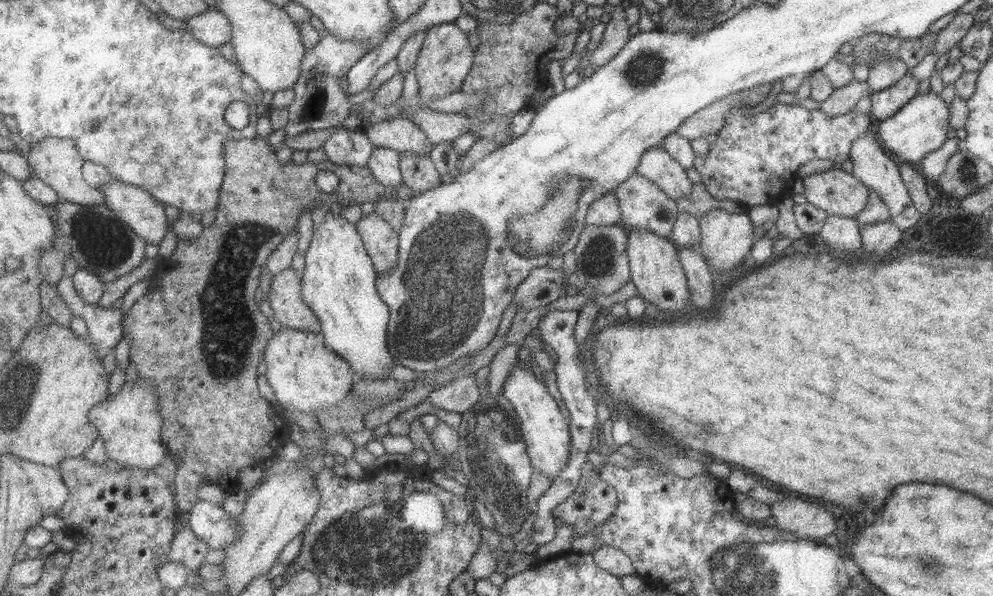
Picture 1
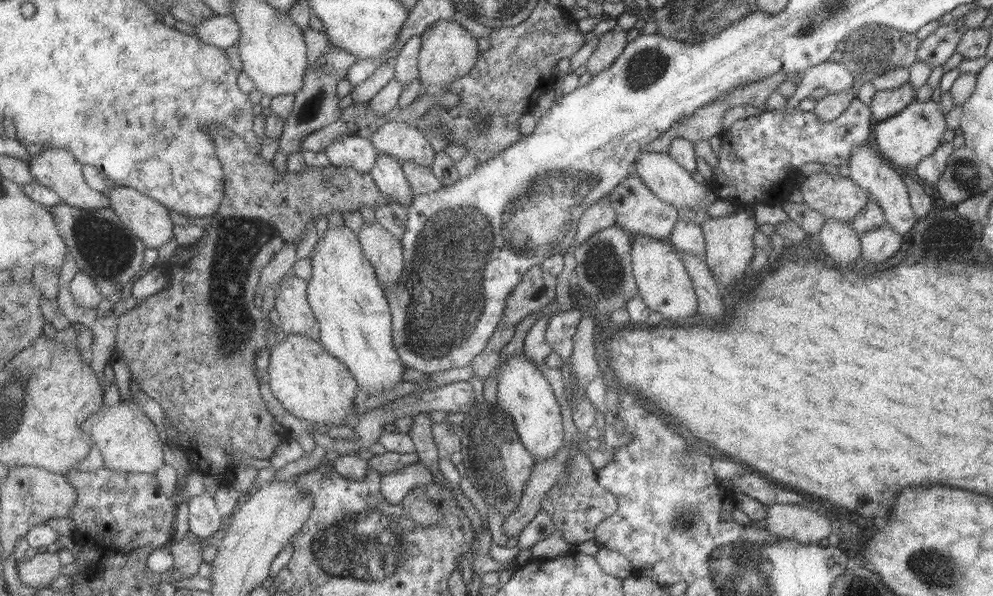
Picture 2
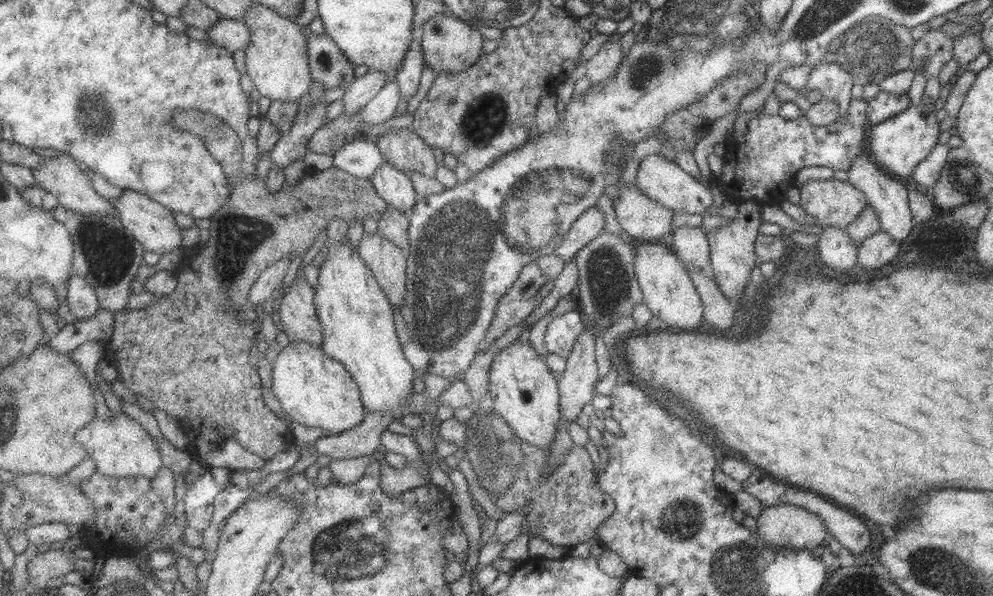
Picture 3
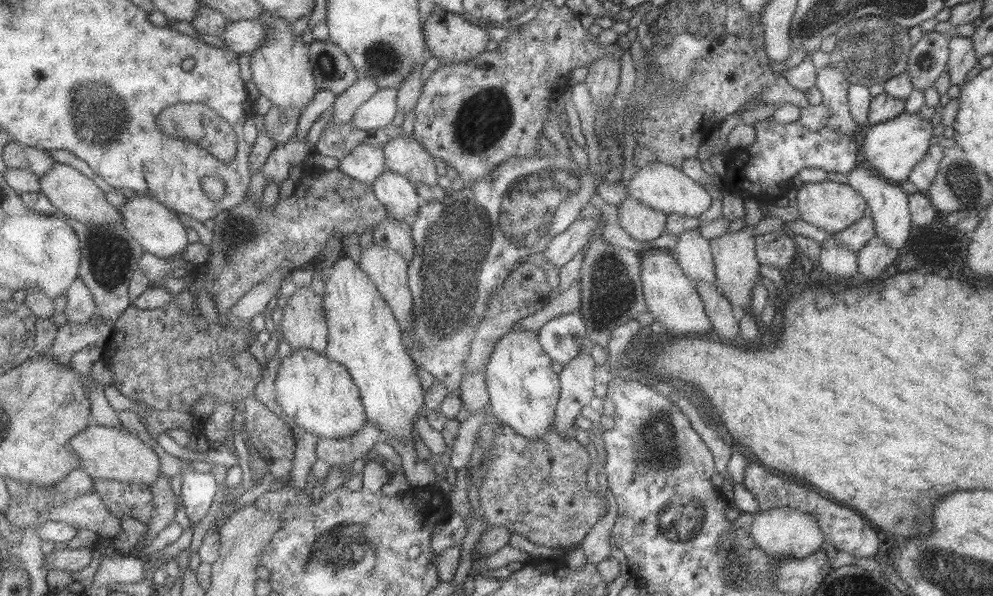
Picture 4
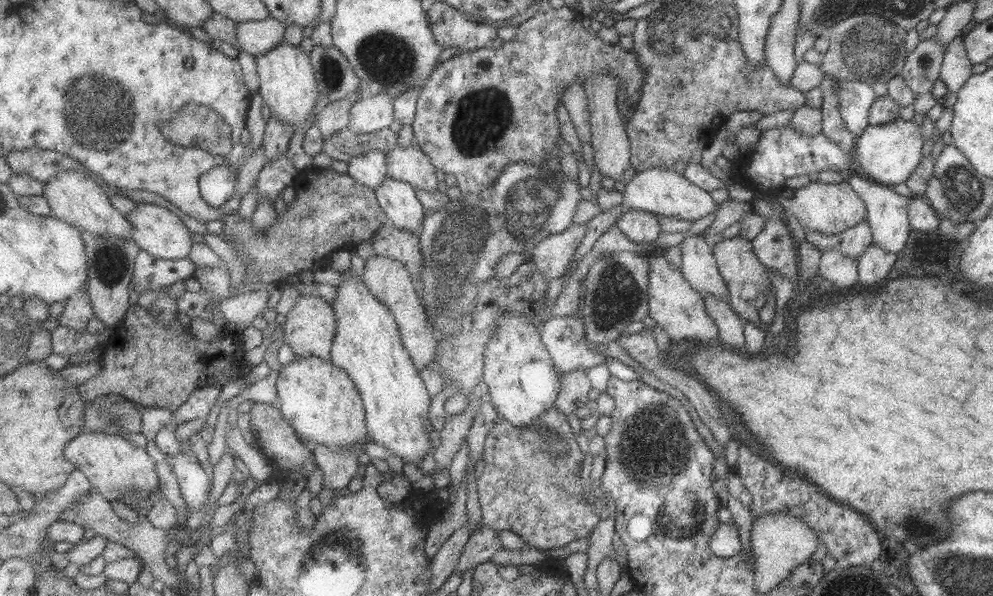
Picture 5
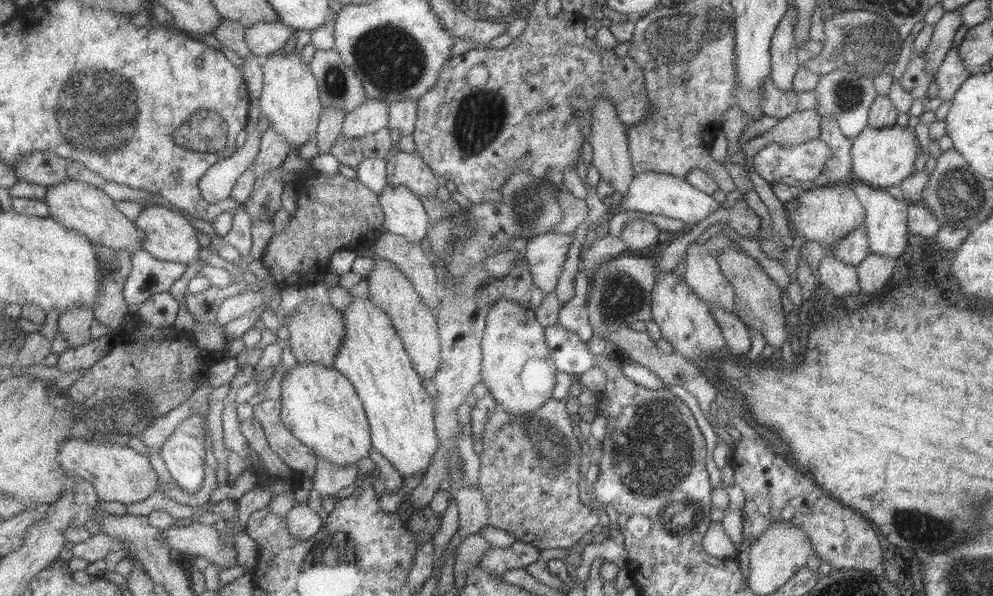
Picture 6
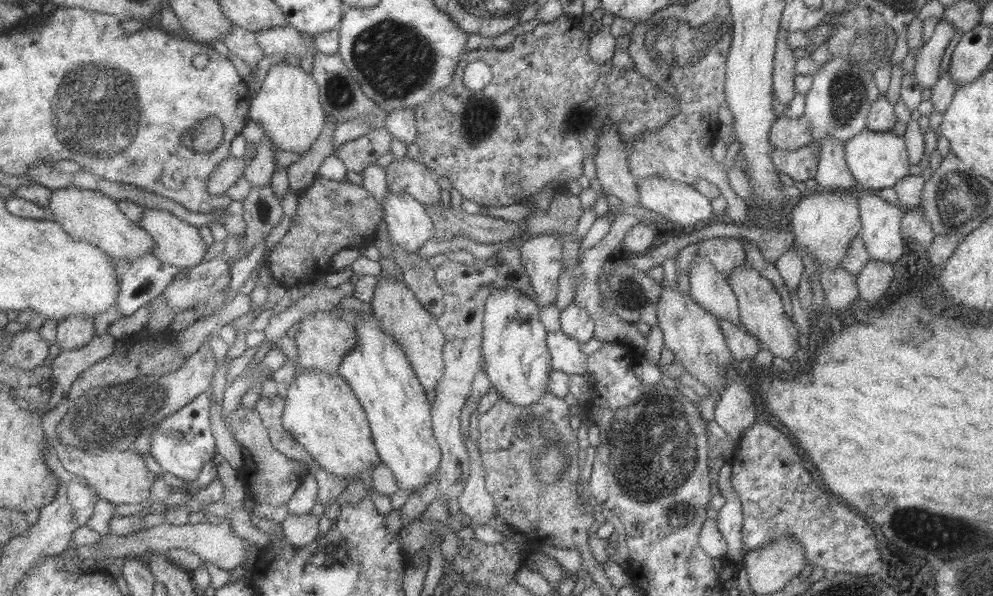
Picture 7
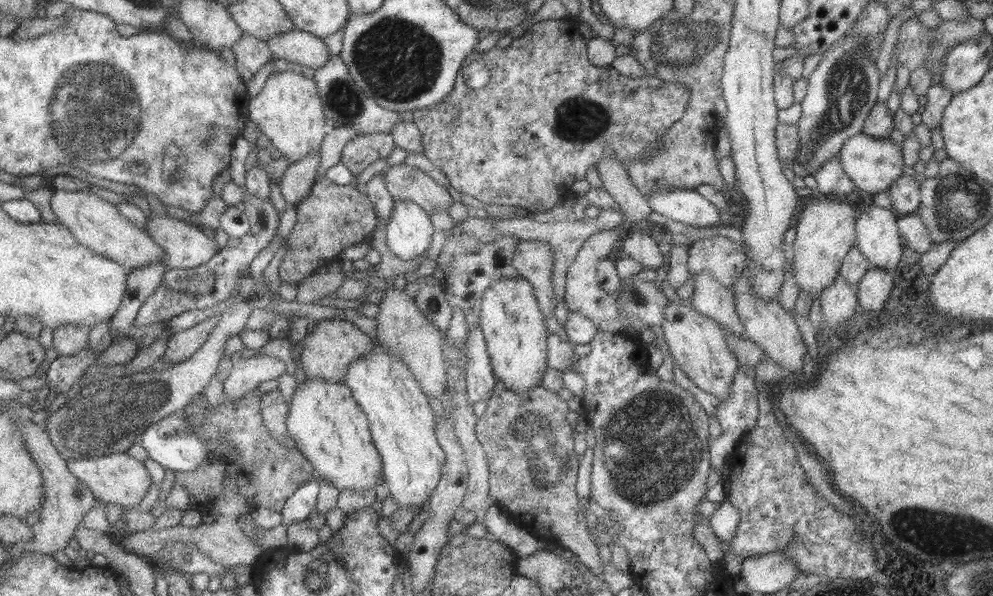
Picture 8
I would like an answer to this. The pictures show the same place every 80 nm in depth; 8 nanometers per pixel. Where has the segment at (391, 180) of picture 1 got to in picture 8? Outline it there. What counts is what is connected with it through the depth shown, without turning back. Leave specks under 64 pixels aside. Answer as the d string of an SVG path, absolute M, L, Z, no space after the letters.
M396 201L387 225L389 248L401 260L414 262L429 247L433 225L426 210L415 201Z

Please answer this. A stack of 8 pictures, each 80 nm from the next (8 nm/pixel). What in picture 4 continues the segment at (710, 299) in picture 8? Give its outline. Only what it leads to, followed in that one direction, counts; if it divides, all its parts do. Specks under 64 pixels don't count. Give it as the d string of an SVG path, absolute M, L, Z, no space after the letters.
M698 229L680 232L669 254L681 267L685 276L688 276L695 284L697 281L703 281L717 286L714 263L708 244L709 241L701 237Z

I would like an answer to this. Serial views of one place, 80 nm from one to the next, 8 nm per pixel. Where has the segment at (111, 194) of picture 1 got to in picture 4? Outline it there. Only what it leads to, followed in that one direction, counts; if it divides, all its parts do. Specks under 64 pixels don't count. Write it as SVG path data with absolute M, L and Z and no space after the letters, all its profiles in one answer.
M135 195L128 198L127 204L118 208L124 216L124 225L143 246L144 250L161 258L177 258L189 246L187 227L182 223L179 213L149 195Z

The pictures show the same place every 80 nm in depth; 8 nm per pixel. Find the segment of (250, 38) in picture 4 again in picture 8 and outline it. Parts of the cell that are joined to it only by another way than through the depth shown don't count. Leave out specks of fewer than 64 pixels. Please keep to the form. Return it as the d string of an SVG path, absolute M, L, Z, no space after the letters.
M299 28L281 36L271 37L268 43L276 58L284 58L314 70L333 57L325 41Z

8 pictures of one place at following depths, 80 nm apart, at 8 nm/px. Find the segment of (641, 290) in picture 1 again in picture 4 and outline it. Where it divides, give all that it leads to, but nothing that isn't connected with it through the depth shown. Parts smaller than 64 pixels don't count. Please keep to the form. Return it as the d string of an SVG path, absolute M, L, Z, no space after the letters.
M648 247L641 251L640 260L639 278L646 310L652 314L654 320L661 322L667 334L701 336L712 329L710 320L704 313L704 304L696 291L695 282L685 276L669 252L665 254L659 248Z

